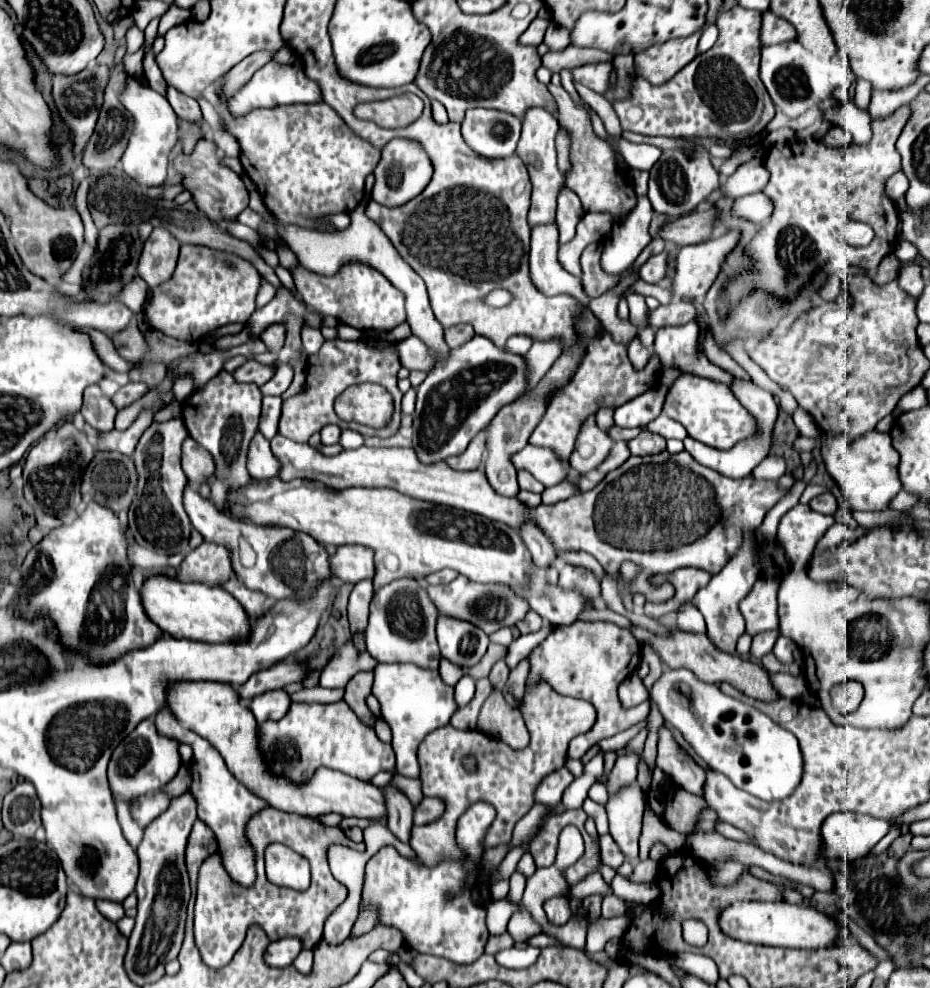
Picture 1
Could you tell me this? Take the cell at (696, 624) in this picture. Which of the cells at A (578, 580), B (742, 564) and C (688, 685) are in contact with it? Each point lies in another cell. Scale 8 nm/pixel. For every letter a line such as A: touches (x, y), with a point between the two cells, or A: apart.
A: apart
B: touches (701, 614)
C: apart

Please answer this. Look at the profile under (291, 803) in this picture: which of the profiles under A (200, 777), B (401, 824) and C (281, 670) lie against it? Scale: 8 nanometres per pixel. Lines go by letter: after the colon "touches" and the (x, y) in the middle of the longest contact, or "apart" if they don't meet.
A: touches (220, 754)
B: touches (385, 803)
C: touches (238, 697)

